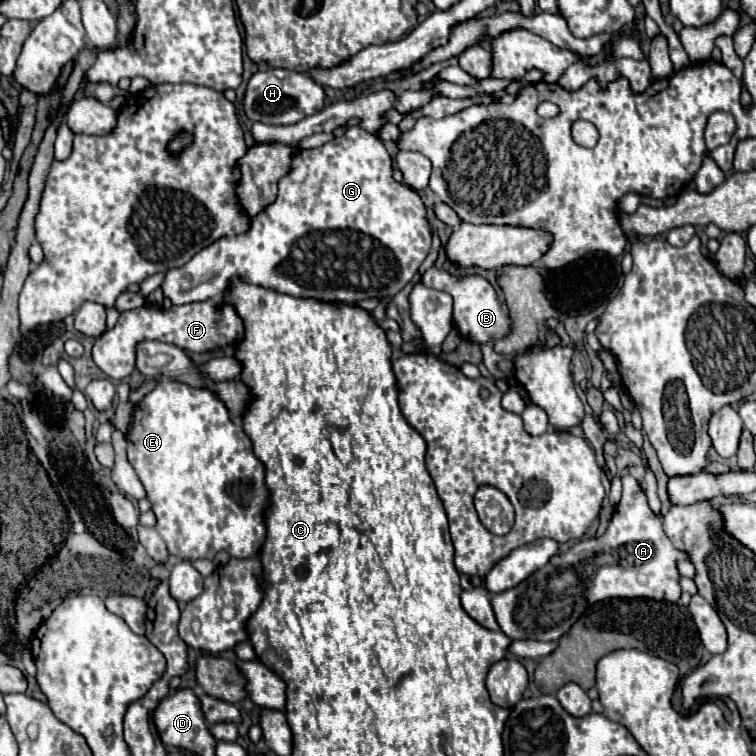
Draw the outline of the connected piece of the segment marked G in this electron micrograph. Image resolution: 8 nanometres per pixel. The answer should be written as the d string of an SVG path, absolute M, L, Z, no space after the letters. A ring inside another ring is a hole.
M352 127L342 137L334 137L332 141L324 143L318 149L302 149L302 151L298 151L292 157L290 171L278 183L276 201L272 205L268 205L266 209L262 209L262 213L258 213L254 217L248 233L242 233L238 237L222 237L222 239L214 241L214 245L208 245L206 249L198 251L186 265L182 265L178 269L170 269L166 273L162 289L164 289L164 295L174 305L184 305L184 303L222 297L228 291L228 287L230 287L230 279L232 277L240 277L240 279L244 279L250 285L258 285L258 287L264 287L264 289L274 289L274 291L288 293L288 295L294 295L294 297L316 299L316 301L326 301L326 303L348 303L348 305L352 305L352 303L358 303L362 299L370 299L370 297L382 299L382 297L392 297L398 291L402 291L406 287L406 283L416 275L418 267L422 265L422 261L426 259L430 249L432 249L432 227L430 227L430 223L426 219L426 207L424 207L422 199L408 185L394 181L394 177L392 177L392 159L388 155L386 147L382 145L382 141L378 137L374 137L372 133L366 133L362 127Z

